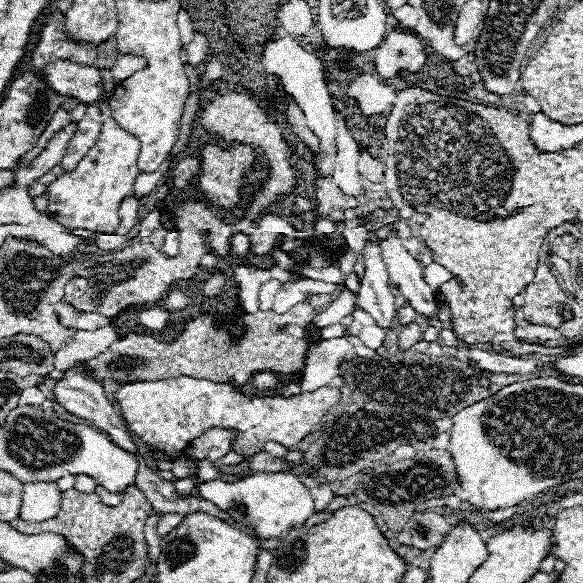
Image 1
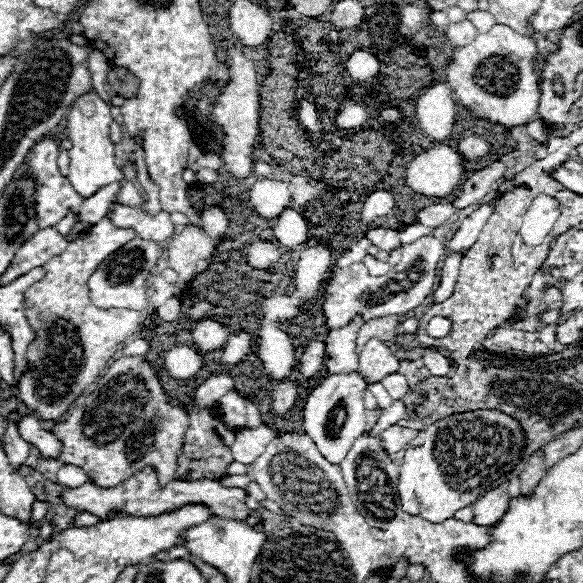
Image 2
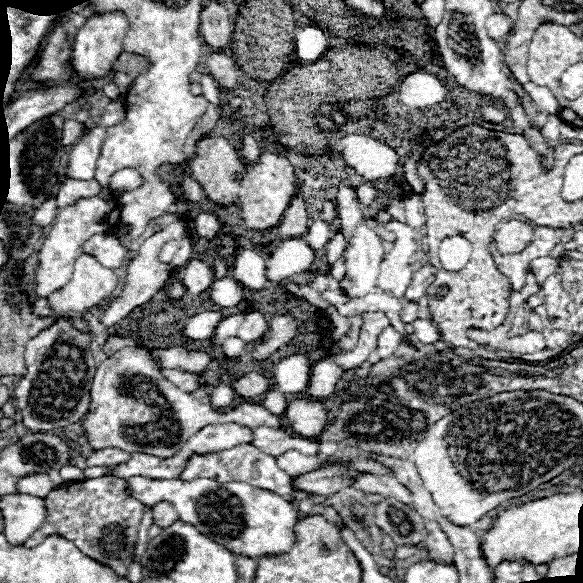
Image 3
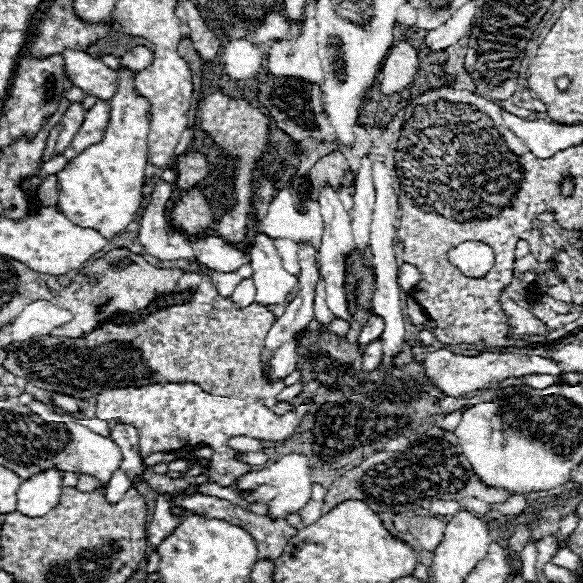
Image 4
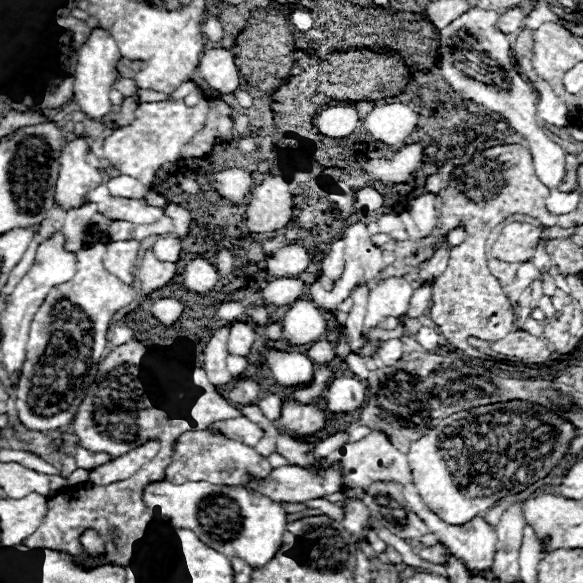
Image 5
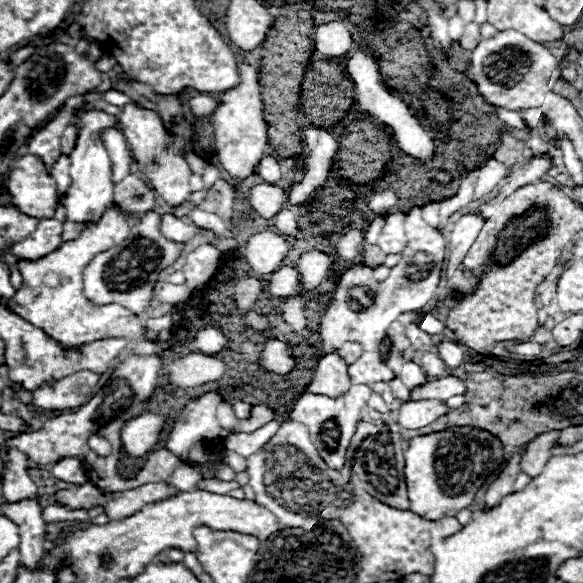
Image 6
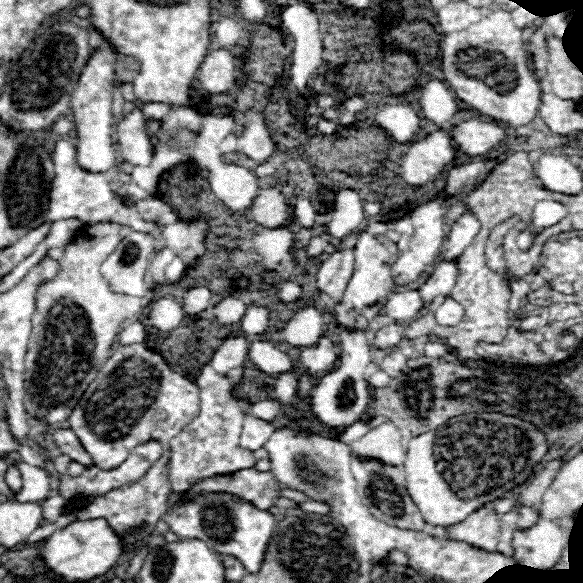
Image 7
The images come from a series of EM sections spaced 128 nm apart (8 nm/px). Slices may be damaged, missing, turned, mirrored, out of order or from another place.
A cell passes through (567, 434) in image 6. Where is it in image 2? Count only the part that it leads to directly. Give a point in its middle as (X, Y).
(568, 444)

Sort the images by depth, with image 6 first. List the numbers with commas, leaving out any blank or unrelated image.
6, 2, 7, 5, 3, 1, 4

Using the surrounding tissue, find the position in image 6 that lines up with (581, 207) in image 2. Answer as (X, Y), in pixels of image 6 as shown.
(581, 210)

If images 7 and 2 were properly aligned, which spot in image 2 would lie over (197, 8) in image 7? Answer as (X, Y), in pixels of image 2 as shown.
(193, 19)

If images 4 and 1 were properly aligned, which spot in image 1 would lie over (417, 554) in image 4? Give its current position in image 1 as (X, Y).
(421, 553)

